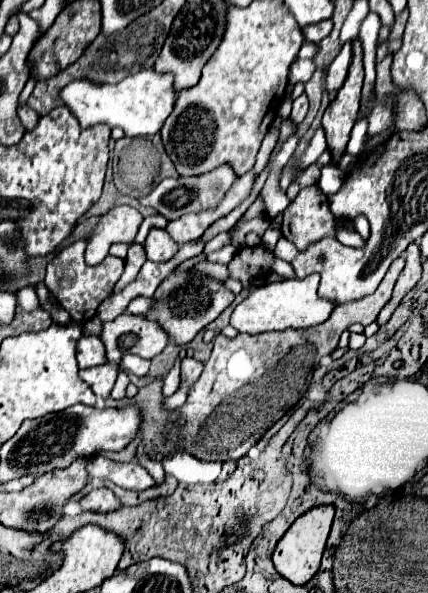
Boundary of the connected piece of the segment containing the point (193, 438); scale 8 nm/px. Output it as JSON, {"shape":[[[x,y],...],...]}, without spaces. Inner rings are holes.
{"shape":[[[399,256],[387,270],[383,282],[379,284],[379,288],[355,302],[349,304],[339,304],[335,306],[335,310],[331,312],[331,316],[325,320],[325,324],[319,326],[311,326],[311,328],[287,328],[287,332],[261,332],[257,336],[249,336],[249,334],[237,334],[235,338],[227,338],[223,334],[215,336],[215,348],[211,358],[205,362],[205,370],[201,374],[201,378],[193,384],[193,388],[189,390],[189,398],[185,402],[185,406],[181,406],[171,418],[169,422],[183,422],[179,428],[171,428],[169,432],[169,442],[171,444],[181,444],[177,442],[177,438],[183,438],[183,450],[187,450],[189,454],[201,458],[201,460],[217,460],[217,462],[225,462],[225,460],[239,460],[243,454],[249,452],[249,448],[265,434],[267,428],[271,428],[289,408],[293,408],[299,398],[307,392],[311,378],[313,378],[313,370],[319,364],[319,360],[325,354],[331,354],[337,344],[339,344],[339,336],[355,322],[367,326],[371,324],[385,302],[389,302],[391,294],[393,294],[393,286],[397,282],[397,276],[403,270],[403,256]]]}

